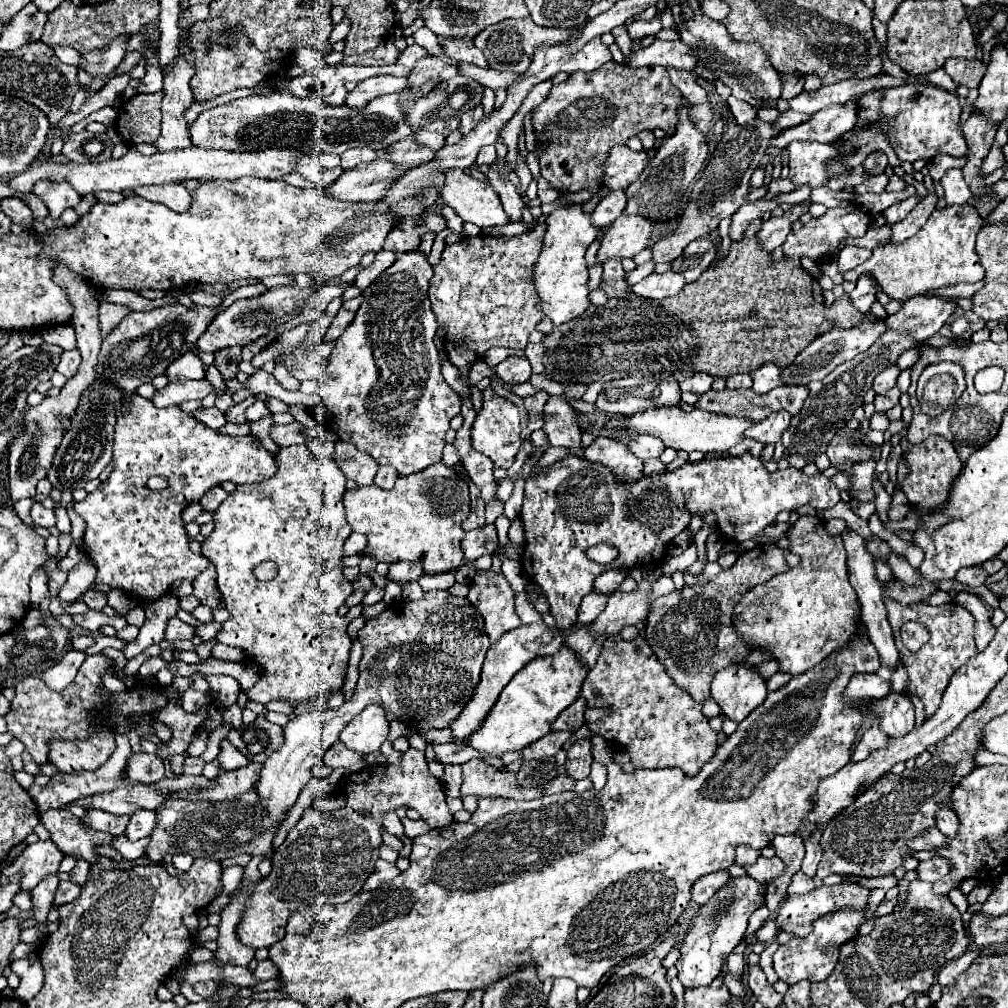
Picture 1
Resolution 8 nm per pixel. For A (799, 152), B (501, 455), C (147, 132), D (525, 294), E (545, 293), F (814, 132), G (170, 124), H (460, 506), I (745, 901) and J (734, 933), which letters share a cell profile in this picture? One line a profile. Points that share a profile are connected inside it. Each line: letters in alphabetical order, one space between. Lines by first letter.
A
B
C
D
E
F
G
H
I J

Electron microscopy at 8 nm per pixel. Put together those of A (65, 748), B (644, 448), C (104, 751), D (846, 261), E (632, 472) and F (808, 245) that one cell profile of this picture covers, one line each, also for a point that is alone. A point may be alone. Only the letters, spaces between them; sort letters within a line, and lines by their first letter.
A C
B
D
E
F

